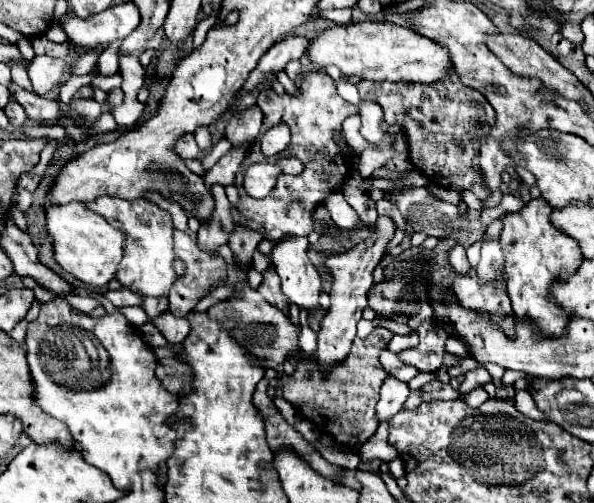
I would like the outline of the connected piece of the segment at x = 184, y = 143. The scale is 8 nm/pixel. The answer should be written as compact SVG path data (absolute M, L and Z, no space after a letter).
M189 133L189 135L183 135L177 143L175 143L175 153L179 153L183 159L197 159L199 157L199 147L195 143L195 137Z

